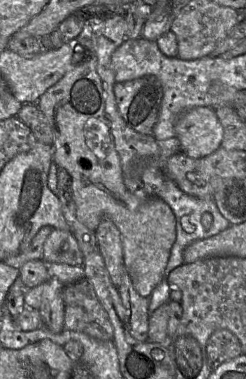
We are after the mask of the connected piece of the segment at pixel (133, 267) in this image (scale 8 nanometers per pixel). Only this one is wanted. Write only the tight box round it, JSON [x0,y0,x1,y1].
[35,32,176,297]

